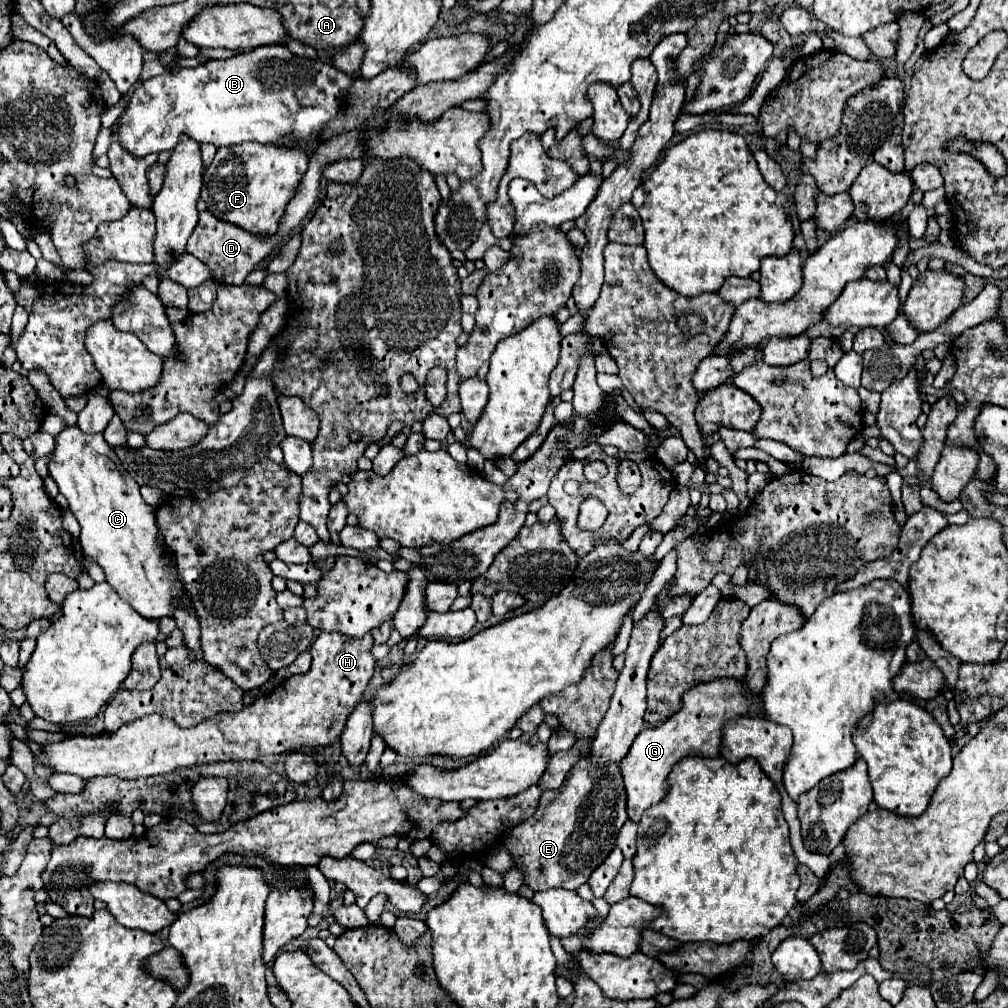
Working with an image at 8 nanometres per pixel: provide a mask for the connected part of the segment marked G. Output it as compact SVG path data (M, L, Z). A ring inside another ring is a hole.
M721 678L693 686L689 692L683 694L681 700L681 710L661 726L643 730L633 740L627 756L621 760L629 818L635 822L641 820L647 808L661 802L661 798L665 796L667 774L671 772L675 762L679 762L685 756L719 756L723 742L721 728L733 718L747 714L751 710L751 704L755 702L755 696L747 690L747 684L743 680Z

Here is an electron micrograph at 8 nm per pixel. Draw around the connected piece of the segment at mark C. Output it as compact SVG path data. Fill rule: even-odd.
M77 426L65 428L55 438L53 458L49 462L49 474L57 482L59 492L67 498L71 512L81 524L81 546L87 560L99 564L107 576L107 582L113 590L127 602L135 612L145 618L163 618L171 616L171 596L183 590L175 572L165 570L165 554L157 544L157 526L155 526L155 510L143 502L139 494L139 484L121 468L121 460L115 450L105 442L103 434L85 434Z

